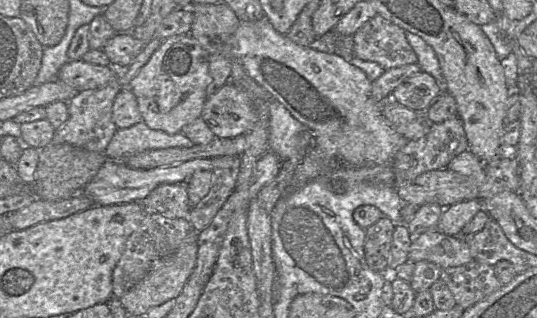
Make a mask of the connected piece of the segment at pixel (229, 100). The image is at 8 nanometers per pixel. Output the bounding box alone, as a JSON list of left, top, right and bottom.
[201,82,256,138]

